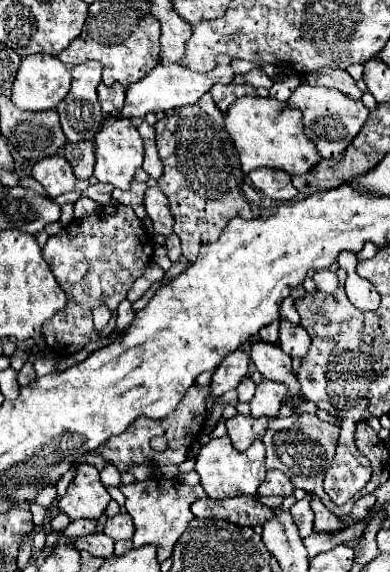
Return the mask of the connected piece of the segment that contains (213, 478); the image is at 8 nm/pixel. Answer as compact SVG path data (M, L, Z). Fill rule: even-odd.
M228 437L212 439L208 445L204 445L196 457L196 471L200 475L200 485L206 489L208 497L212 499L226 499L226 497L238 497L238 495L256 495L256 489L266 477L264 467L264 443L262 439L256 439L246 451L236 451Z

